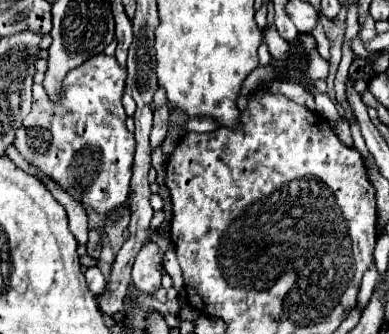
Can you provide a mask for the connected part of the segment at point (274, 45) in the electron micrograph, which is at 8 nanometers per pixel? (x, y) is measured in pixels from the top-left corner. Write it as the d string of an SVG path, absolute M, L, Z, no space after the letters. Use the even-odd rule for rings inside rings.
M270 28L266 32L266 42L268 42L270 54L274 56L274 60L286 62L290 58L290 44L284 38L280 38L280 34L278 34L276 28Z

